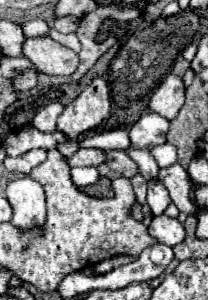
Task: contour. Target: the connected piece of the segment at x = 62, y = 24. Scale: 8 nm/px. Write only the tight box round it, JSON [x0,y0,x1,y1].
[54,16,78,34]

